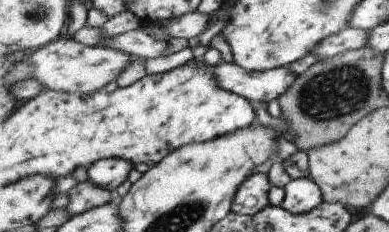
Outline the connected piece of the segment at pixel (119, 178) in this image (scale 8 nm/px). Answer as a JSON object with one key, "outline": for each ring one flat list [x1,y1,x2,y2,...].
{"outline":[[120,157,102,159,88,167,88,180,115,191,128,180,134,165,132,161]]}

